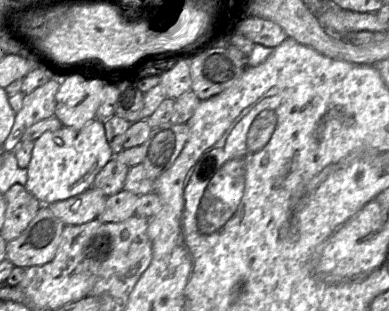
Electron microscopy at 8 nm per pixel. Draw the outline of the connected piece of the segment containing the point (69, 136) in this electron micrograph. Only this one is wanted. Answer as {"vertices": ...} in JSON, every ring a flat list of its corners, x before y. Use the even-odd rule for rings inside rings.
{"vertices":[[95,118,81,128,62,126,56,131,47,131,34,141,25,187,43,205,51,205,91,188,98,173,114,157,104,119]]}

